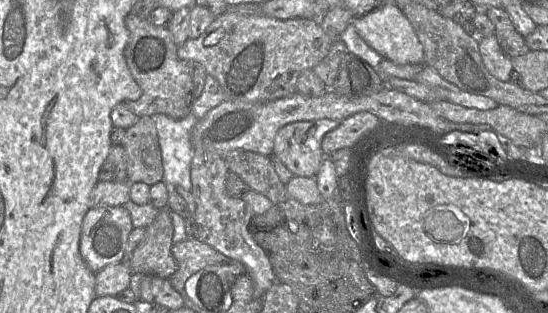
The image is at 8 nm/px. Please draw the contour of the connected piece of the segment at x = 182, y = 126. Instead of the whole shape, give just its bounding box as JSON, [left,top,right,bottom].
[151,112,199,192]

